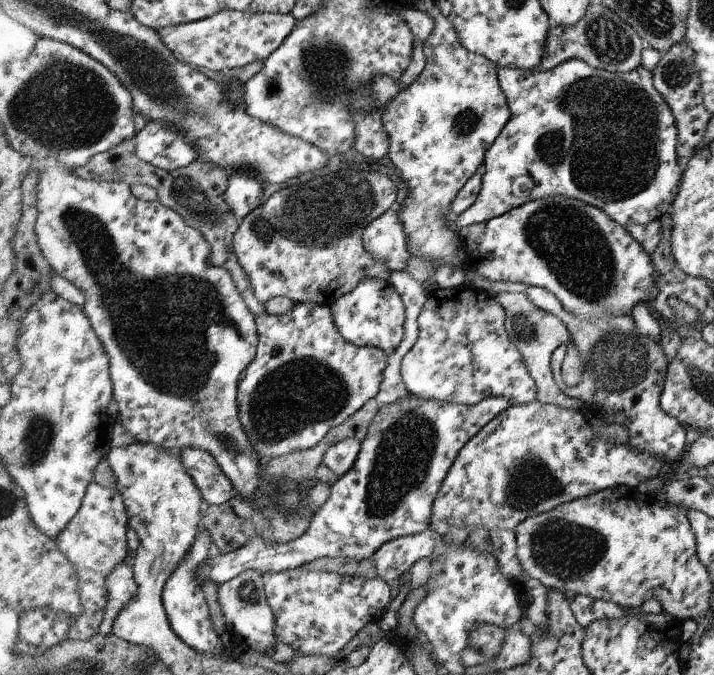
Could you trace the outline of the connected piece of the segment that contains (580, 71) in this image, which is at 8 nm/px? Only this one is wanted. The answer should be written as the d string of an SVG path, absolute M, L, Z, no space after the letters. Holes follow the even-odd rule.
M572 58L567 62L562 62L558 66L554 66L552 70L534 69L533 71L520 70L516 67L498 67L500 88L507 96L507 103L511 110L511 120L504 126L503 132L496 138L494 144L487 150L486 160L483 162L484 174L478 200L460 216L456 218L456 222L452 225L456 230L464 229L469 225L478 225L482 222L488 222L491 218L502 216L518 206L532 202L538 198L548 198L548 196L566 196L568 198L576 198L588 204L599 207L626 228L628 224L647 225L660 219L660 216L668 209L670 198L674 188L678 186L678 182L682 182L683 169L678 162L676 154L676 146L678 142L677 128L674 115L671 108L664 102L663 95L656 90L652 73L643 66L638 66L632 72L610 73L604 69L598 69L590 66L587 62ZM528 175L534 182L534 187L530 188L528 194L524 196L515 196L512 192L512 183L518 176Z

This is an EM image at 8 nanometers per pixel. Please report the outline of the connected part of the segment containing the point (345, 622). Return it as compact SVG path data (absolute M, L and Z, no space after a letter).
M298 567L277 573L262 575L267 602L275 615L275 635L279 642L291 646L302 655L336 656L368 622L376 622L386 612L390 604L390 586L380 577L372 580L350 578L333 572L306 570Z

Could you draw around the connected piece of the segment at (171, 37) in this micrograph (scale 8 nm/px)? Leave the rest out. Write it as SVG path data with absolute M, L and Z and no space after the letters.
M222 10L210 18L180 26L168 26L161 28L159 32L180 60L200 68L232 74L251 62L266 61L291 36L297 24L298 20L292 13L252 14L238 10Z

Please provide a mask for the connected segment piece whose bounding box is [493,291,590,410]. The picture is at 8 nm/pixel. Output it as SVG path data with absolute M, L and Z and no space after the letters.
M500 292L493 295L496 302L500 306L504 306L504 310L508 310L508 334L512 334L512 342L516 342L516 346L523 354L523 360L527 364L527 368L533 379L539 386L538 400L544 404L554 404L565 409L588 409L585 402L569 397L560 390L551 369L551 357L556 349L563 343L569 343L571 332L567 328L567 324L563 319L558 318L556 314L552 314L540 307L528 298L526 292Z

